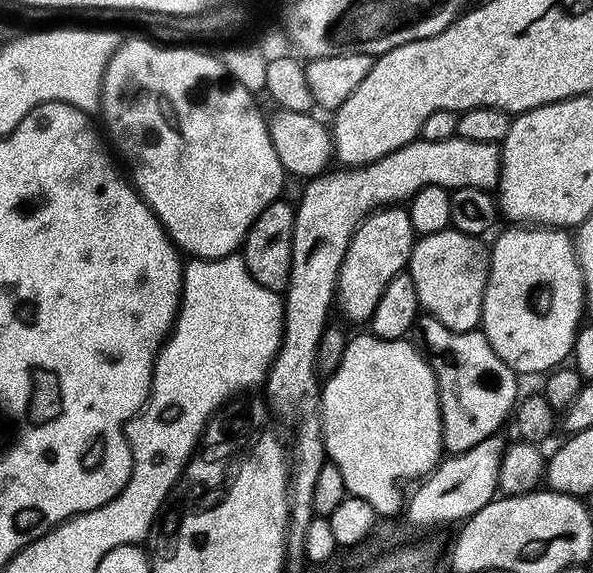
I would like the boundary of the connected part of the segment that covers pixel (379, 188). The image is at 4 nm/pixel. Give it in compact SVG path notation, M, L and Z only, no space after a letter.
M453 136L446 140L426 140L417 137L415 142L408 142L402 148L382 156L376 162L367 162L365 166L336 168L331 172L317 174L315 178L303 183L304 191L300 194L300 203L295 203L296 219L294 220L294 240L292 241L292 267L287 290L283 291L284 300L284 336L280 342L280 351L268 369L266 387L268 386L267 405L277 419L285 418L296 433L296 443L290 446L290 542L293 547L303 547L304 533L314 517L314 484L318 480L318 468L326 460L324 452L324 429L320 419L320 396L322 378L317 371L319 341L329 325L328 313L334 310L334 299L337 297L337 282L347 246L355 230L363 224L369 214L384 207L395 207L407 203L422 188L441 186L443 190L454 191L458 188L478 188L489 192L495 191L500 184L500 148L494 142L479 142Z

